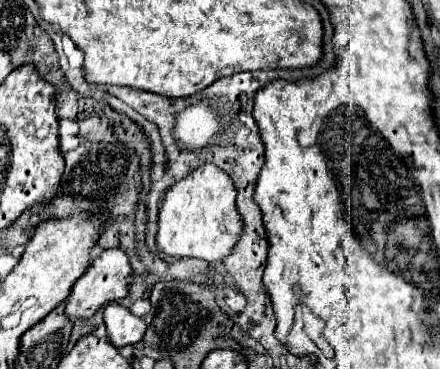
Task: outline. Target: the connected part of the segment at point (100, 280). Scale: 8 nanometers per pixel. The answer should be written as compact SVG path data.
M106 249L96 259L90 261L86 273L72 285L72 291L66 299L66 313L68 319L90 319L100 307L112 301L120 301L128 295L130 283L130 261L122 249Z

